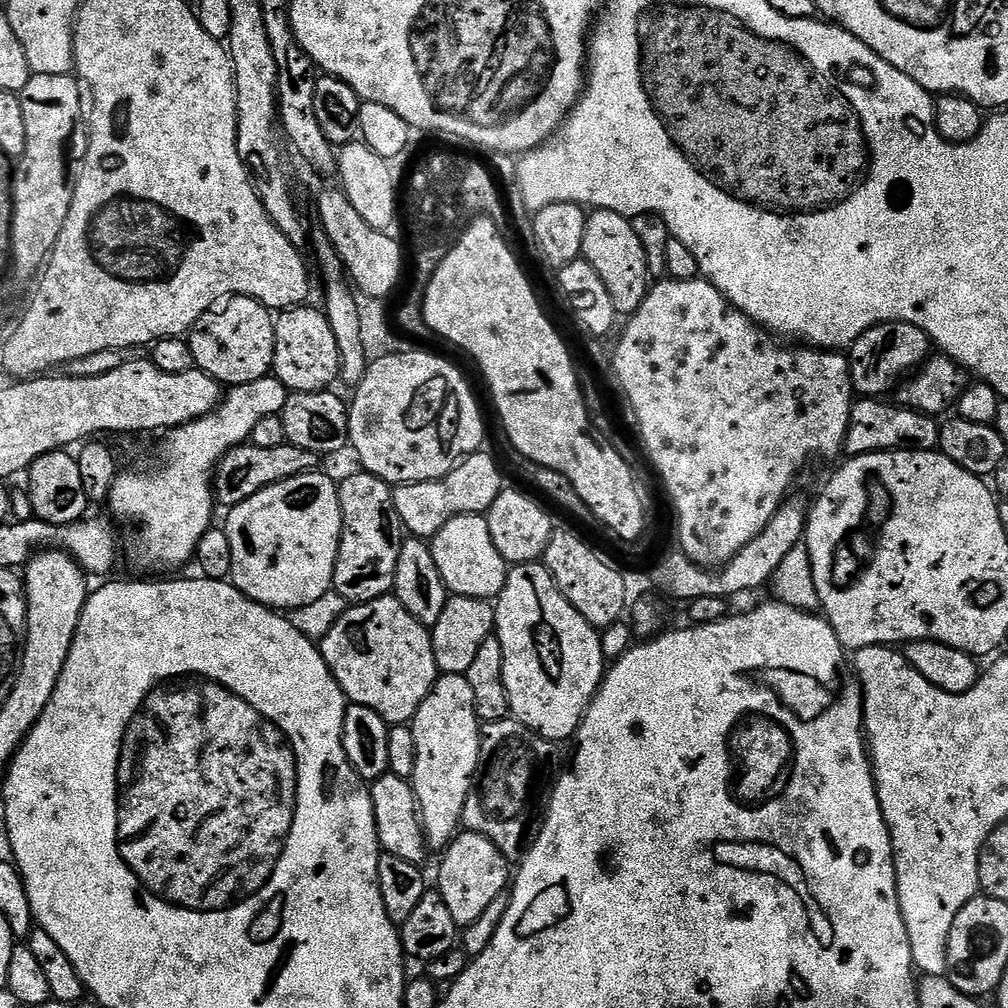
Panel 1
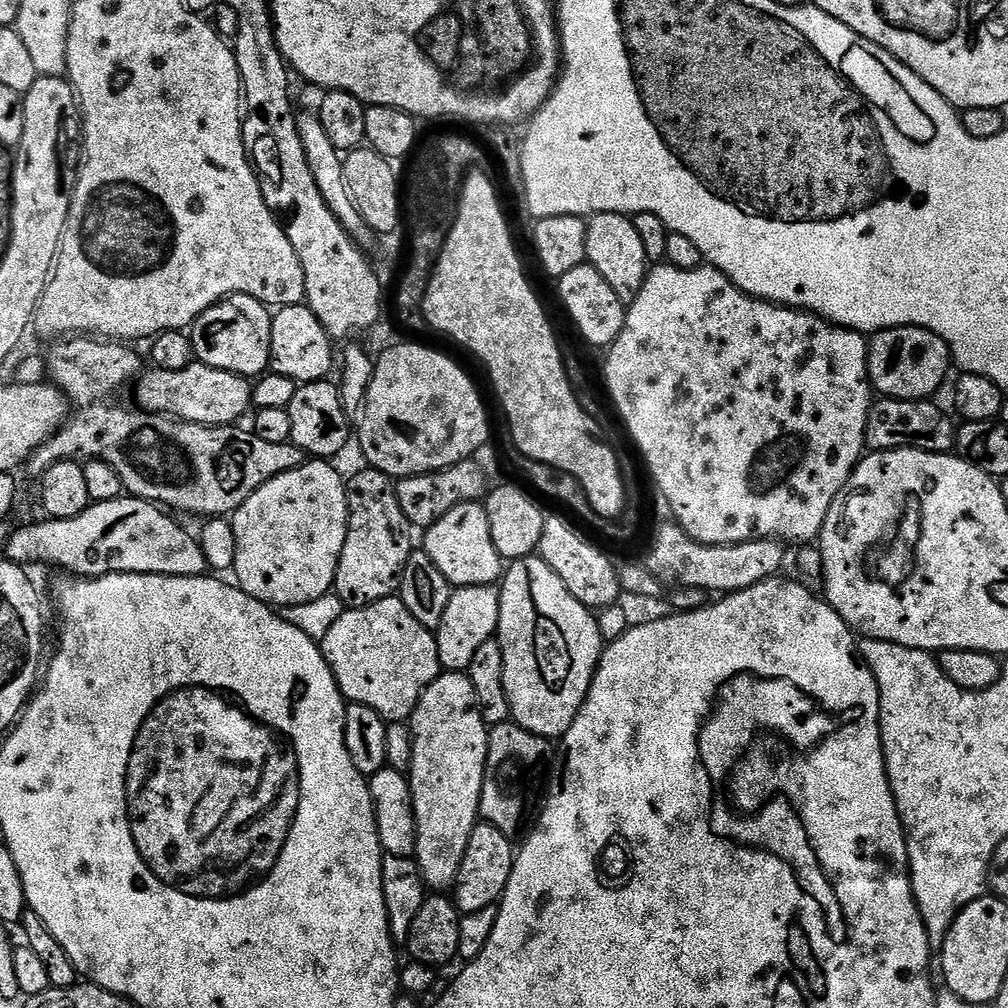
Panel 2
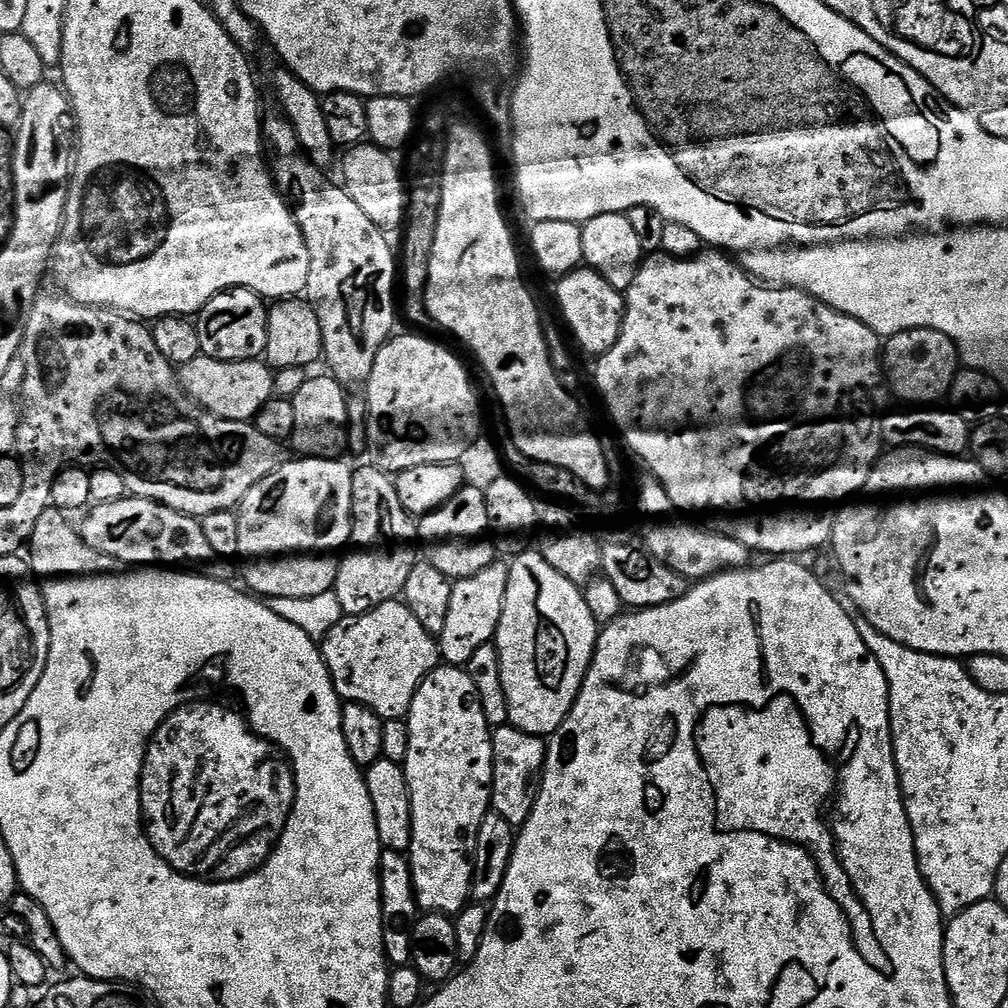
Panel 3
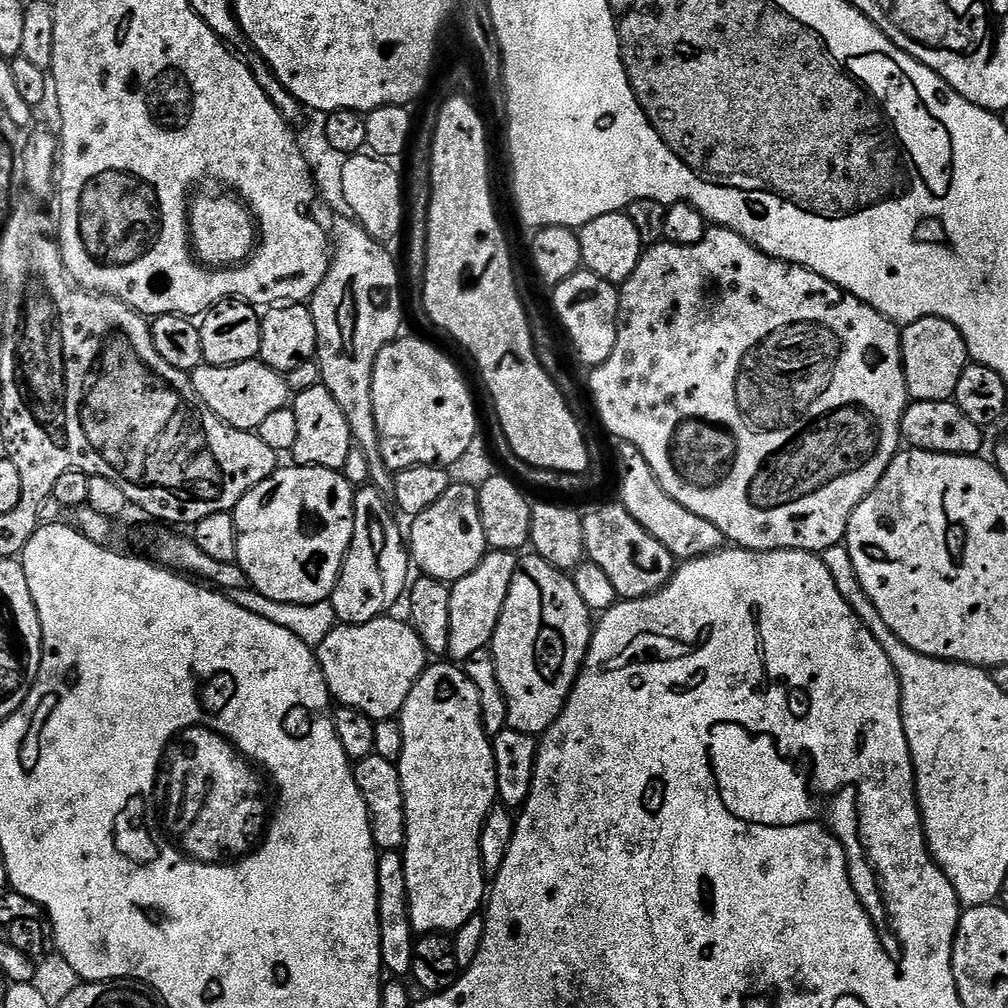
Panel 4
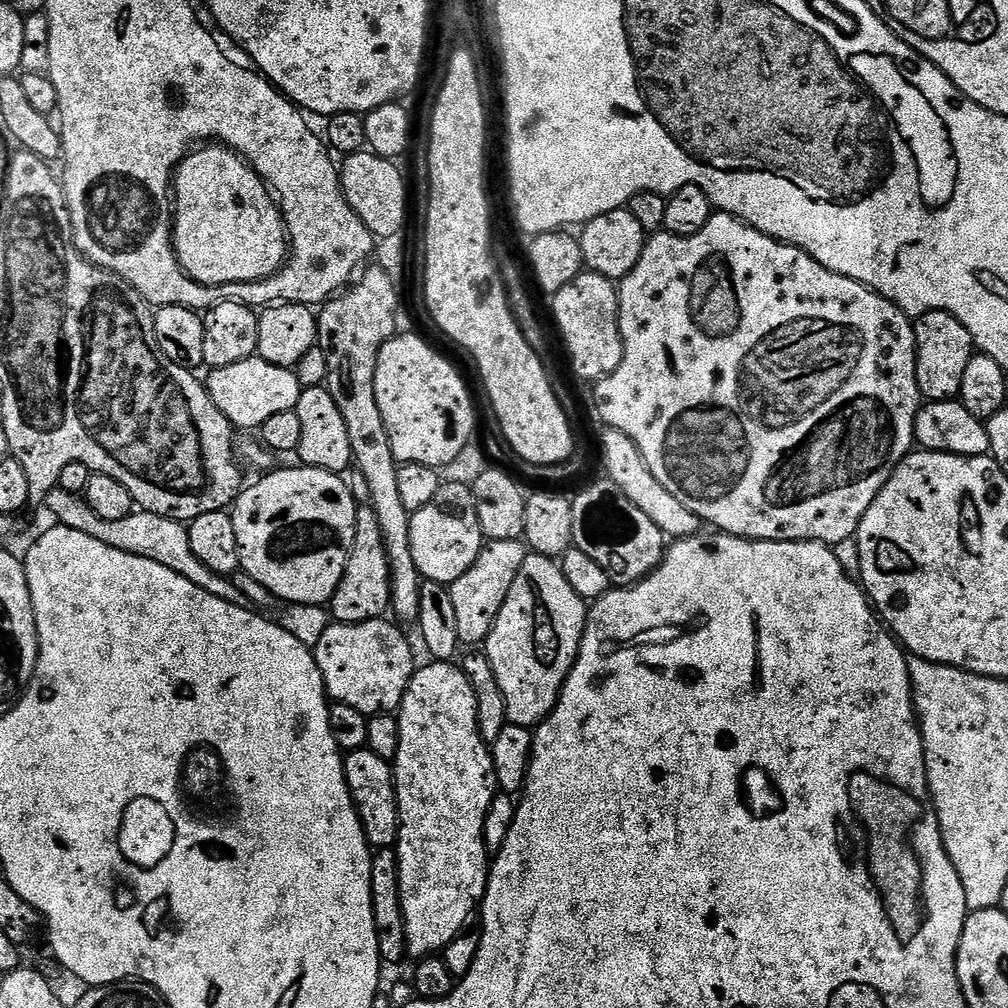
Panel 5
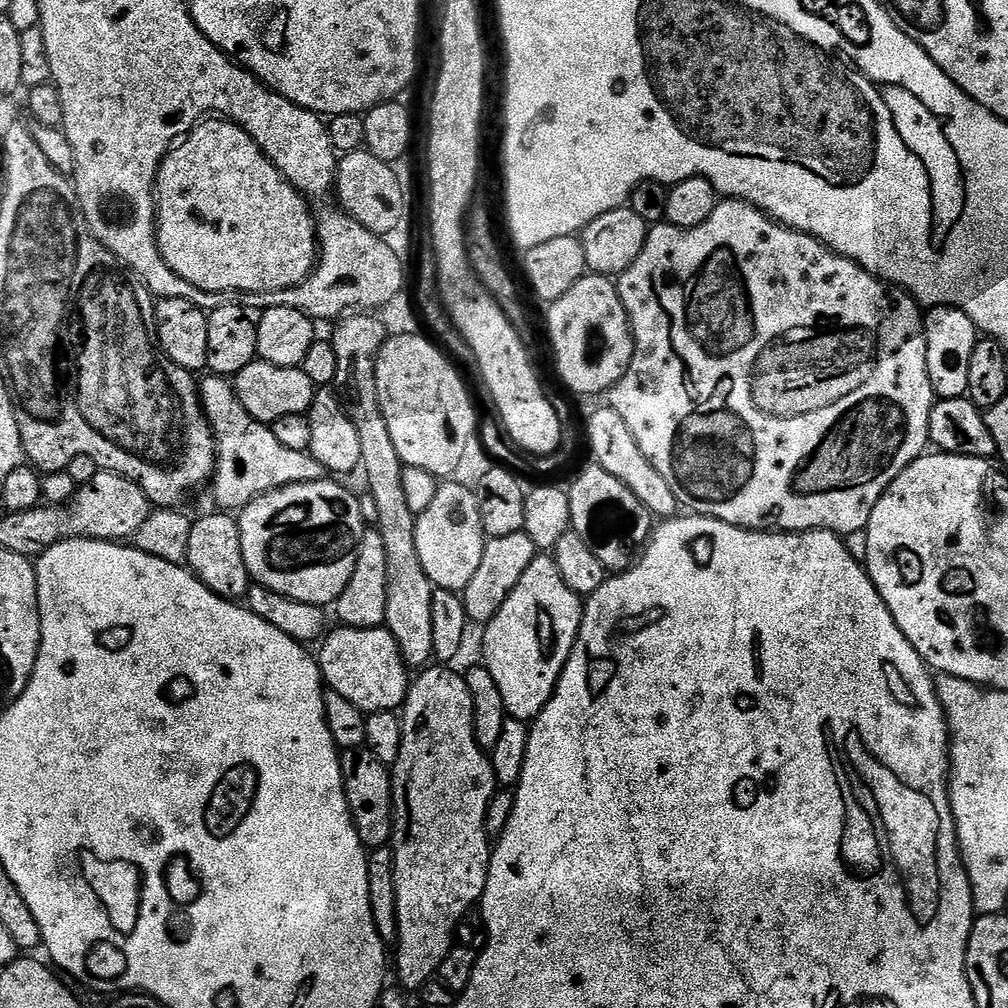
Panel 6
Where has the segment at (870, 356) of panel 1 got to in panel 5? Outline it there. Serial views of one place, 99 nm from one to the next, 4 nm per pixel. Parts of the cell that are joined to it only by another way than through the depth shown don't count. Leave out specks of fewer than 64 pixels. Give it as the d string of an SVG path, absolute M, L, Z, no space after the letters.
M927 312L915 321L916 325L916 373L918 390L925 401L954 400L959 397L966 365L974 354L970 330L958 322L949 312Z

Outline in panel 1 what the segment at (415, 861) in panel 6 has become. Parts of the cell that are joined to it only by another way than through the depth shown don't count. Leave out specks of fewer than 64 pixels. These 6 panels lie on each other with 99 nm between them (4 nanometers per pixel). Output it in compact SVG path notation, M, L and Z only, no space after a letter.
M441 675L430 690L426 702L422 702L418 714L410 721L410 727L414 734L414 746L418 746L418 758L414 762L414 774L410 783L416 795L416 805L420 808L424 838L428 841L429 849L444 850L461 831L466 798L472 789L476 770L480 766L482 721L476 716L474 690L470 690L467 675Z

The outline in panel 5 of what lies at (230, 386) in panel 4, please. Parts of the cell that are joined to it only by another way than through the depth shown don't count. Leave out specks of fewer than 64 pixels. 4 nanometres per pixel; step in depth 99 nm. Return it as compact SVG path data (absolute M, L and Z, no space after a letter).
M259 354L234 362L234 366L213 368L207 374L206 387L214 406L218 406L237 429L259 430L274 414L296 409L302 391L293 369L274 366Z

